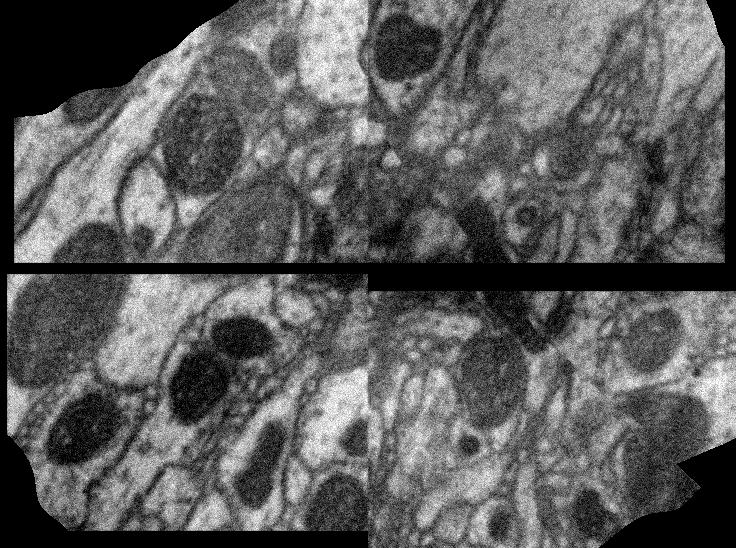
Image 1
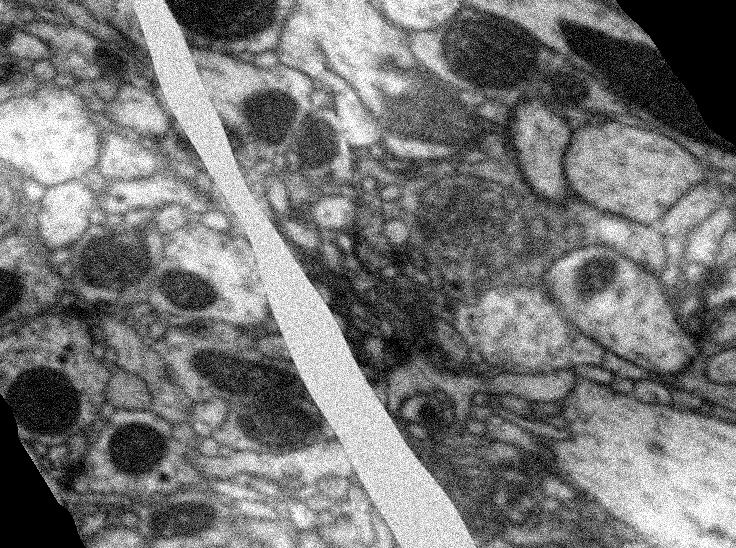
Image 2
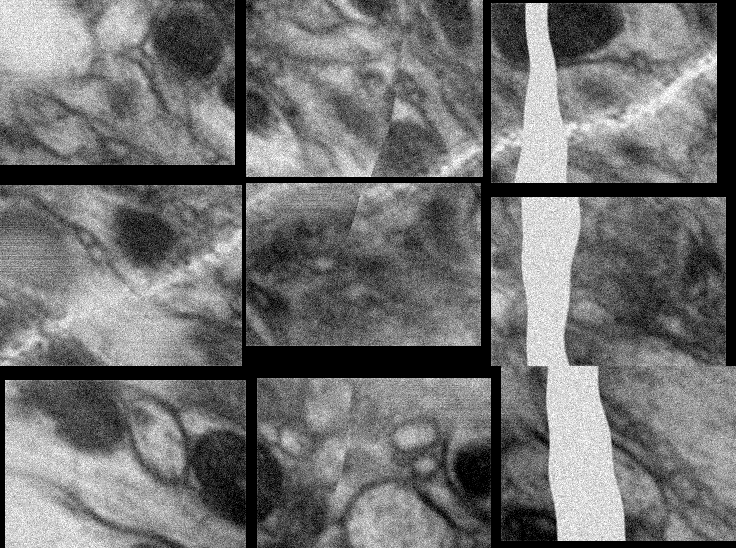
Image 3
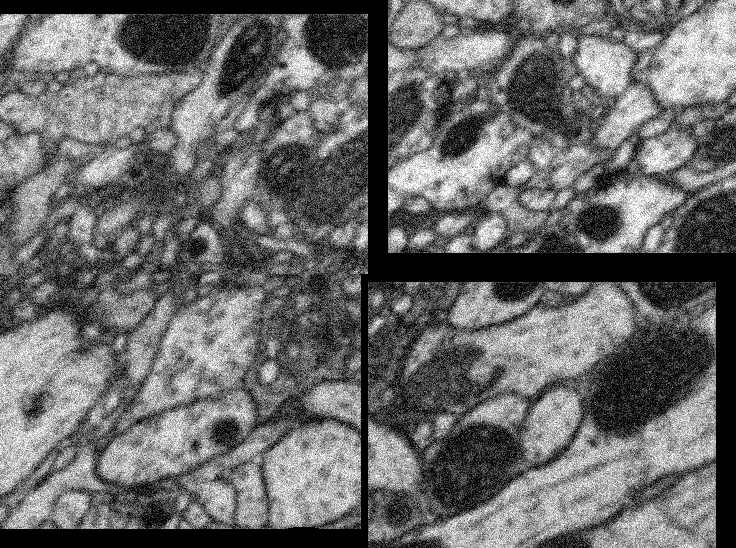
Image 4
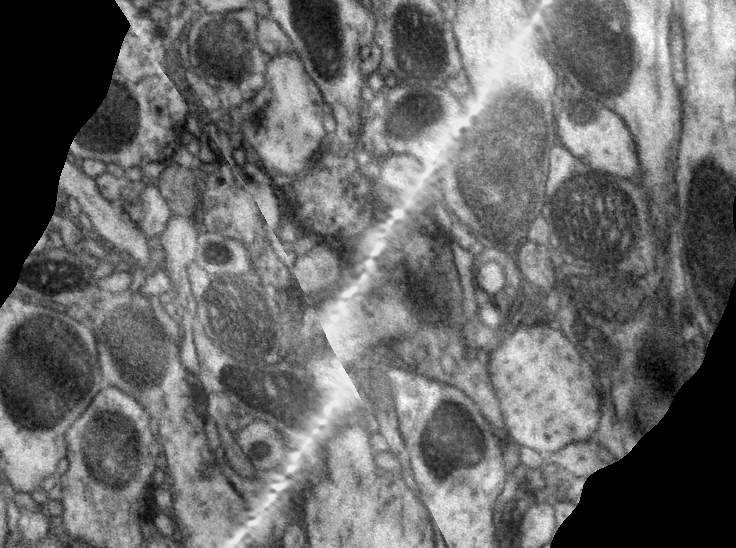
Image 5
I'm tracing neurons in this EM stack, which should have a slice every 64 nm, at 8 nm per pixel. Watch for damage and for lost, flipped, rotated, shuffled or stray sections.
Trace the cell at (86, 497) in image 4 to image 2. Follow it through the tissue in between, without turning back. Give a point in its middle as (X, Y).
(729, 364)

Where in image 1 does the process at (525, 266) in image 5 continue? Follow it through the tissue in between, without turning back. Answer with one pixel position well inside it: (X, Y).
(269, 147)

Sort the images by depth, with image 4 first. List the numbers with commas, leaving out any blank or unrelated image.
4, 2, 3, 1, 5

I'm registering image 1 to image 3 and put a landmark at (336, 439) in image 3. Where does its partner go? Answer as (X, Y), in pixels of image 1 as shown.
(306, 133)

